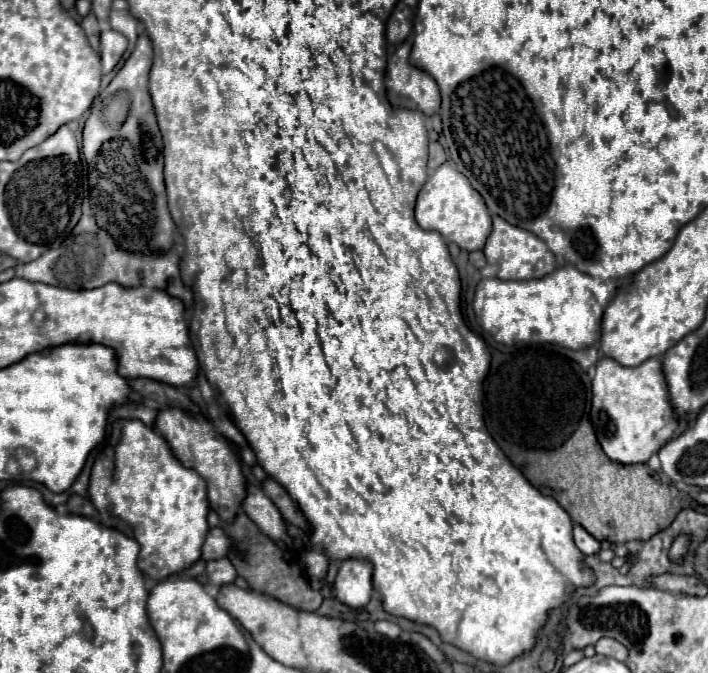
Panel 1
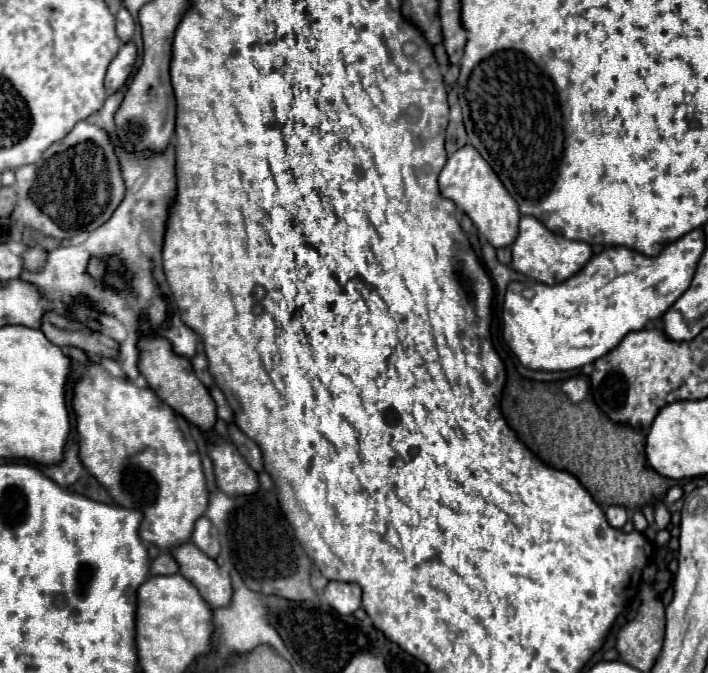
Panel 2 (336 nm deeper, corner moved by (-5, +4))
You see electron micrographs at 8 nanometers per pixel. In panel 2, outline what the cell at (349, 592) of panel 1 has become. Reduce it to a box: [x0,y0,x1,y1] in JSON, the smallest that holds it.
[323,582,361,614]

